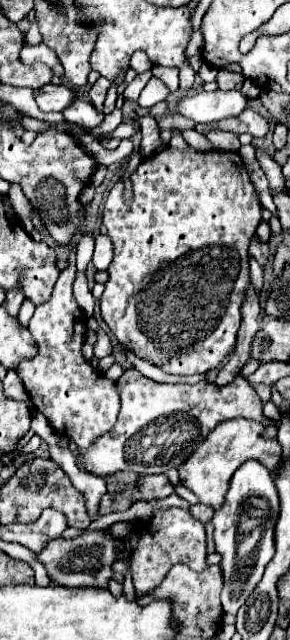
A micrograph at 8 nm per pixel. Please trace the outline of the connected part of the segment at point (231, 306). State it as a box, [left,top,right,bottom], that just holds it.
[101,147,261,375]

